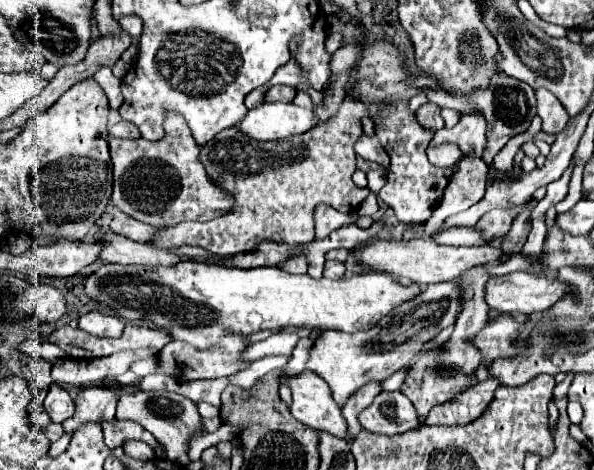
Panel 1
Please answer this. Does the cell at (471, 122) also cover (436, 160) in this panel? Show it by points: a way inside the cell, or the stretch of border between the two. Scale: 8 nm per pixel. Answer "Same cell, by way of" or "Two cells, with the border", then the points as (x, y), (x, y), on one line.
Two cells, with the border (428, 147), (440, 146), (441, 144), (446, 143), (456, 144), (459, 147), (459, 150), (461, 150), (463, 156)

